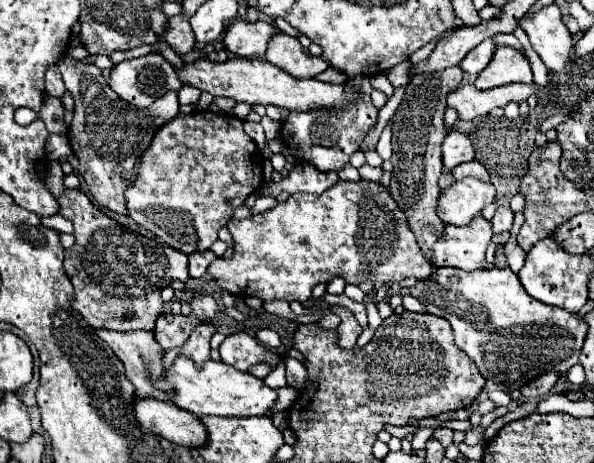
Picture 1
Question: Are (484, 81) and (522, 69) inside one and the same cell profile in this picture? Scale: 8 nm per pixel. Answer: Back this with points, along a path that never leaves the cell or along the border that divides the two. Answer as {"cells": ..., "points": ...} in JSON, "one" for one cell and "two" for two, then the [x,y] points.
{"cells":"one","points":[[503,75]]}

